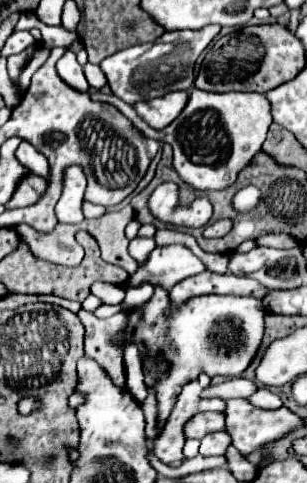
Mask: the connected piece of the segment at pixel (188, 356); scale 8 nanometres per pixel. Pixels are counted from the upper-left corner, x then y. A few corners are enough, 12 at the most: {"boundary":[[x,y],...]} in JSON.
{"boundary":[[156,286],[112,342],[162,358],[162,432],[182,386],[240,376],[264,336],[252,296],[172,304]]}

